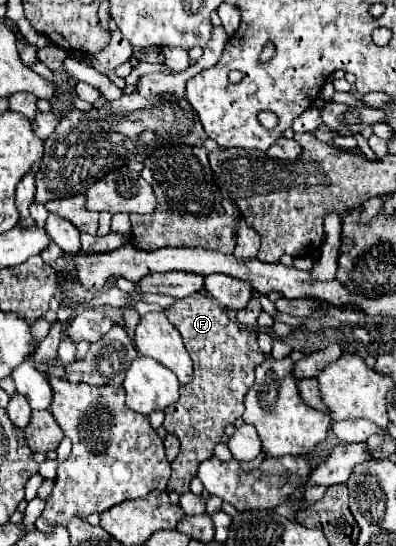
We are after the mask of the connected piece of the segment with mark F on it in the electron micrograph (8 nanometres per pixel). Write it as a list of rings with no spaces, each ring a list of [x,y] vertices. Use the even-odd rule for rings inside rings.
[[[192,293],[164,309],[168,321],[178,329],[194,363],[194,381],[180,389],[180,399],[164,409],[164,429],[180,439],[180,453],[172,461],[168,491],[184,495],[196,477],[198,465],[214,455],[224,427],[244,413],[244,397],[254,385],[254,369],[264,361],[256,343],[256,331],[234,323],[226,309],[206,293]]]

